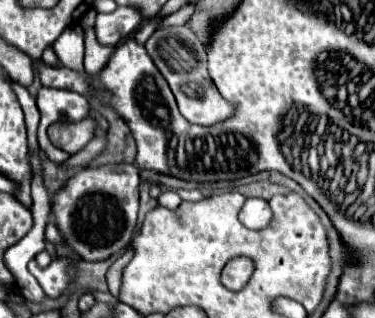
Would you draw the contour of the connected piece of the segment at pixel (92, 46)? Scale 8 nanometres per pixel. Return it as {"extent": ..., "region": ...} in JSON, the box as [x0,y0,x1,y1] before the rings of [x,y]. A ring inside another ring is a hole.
{"extent":[85,30,113,74],"region":[[[85,30],[85,72],[89,72],[89,74],[99,72],[107,64],[111,52],[113,52],[113,48],[101,46],[97,42],[95,30]]]}

